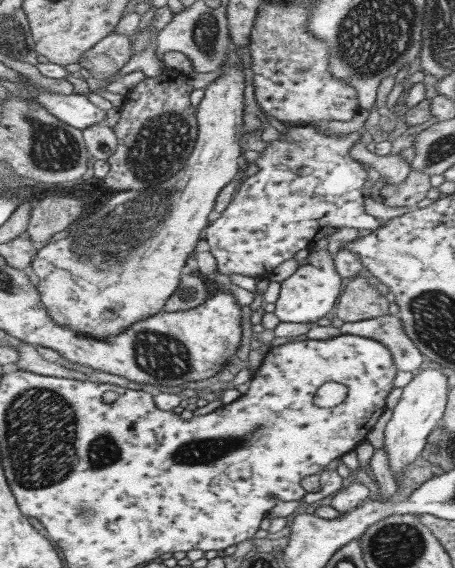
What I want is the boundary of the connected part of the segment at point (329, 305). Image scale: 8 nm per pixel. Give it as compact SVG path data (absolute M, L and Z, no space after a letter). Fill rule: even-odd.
M330 237L320 239L316 248L309 252L308 264L299 266L295 274L280 283L280 297L276 300L274 314L280 319L280 323L297 323L316 326L320 318L334 308L344 288L342 278L334 269L335 254L328 251Z

